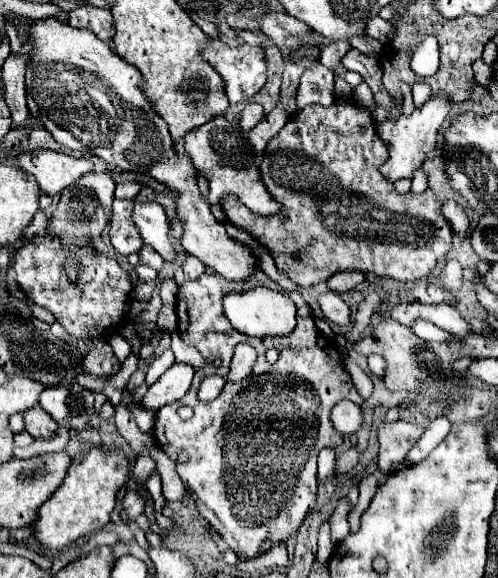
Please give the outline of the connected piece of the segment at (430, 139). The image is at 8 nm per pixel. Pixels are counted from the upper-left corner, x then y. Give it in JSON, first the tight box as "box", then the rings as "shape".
{"box":[377,92,453,182],"shape":[[[439,92],[437,96],[431,96],[421,108],[415,108],[411,116],[399,116],[399,118],[389,118],[387,122],[377,124],[377,132],[383,138],[383,142],[389,146],[389,160],[381,166],[381,174],[395,182],[397,178],[411,178],[415,168],[427,158],[427,154],[435,148],[437,144],[437,134],[447,118],[447,114],[453,108],[453,100],[449,94]]]}

